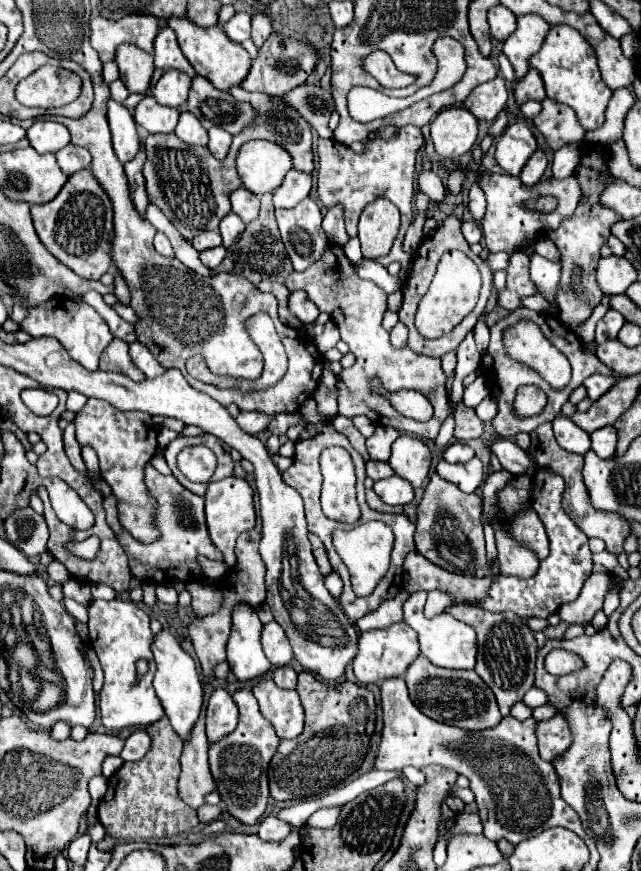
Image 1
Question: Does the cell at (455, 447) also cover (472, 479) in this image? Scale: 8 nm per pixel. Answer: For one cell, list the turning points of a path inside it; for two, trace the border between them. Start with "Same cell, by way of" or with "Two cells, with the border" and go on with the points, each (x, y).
Two cells, with the border (444, 459), (446, 462), (457, 464), (469, 462), (470, 460), (472, 460), (472, 458), (475, 457)

